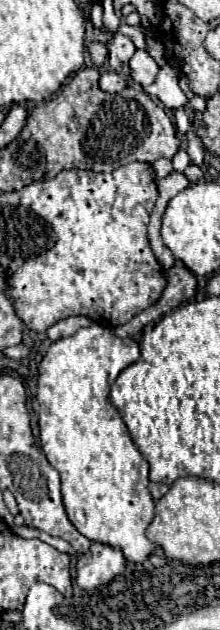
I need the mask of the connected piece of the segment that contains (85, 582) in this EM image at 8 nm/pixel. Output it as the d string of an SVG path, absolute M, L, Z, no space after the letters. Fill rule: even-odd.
M93 543L89 553L81 555L77 561L77 585L87 591L107 585L125 571L125 565L127 561L121 549Z

